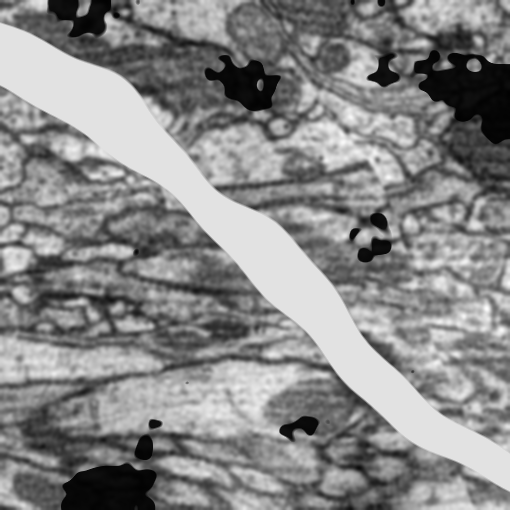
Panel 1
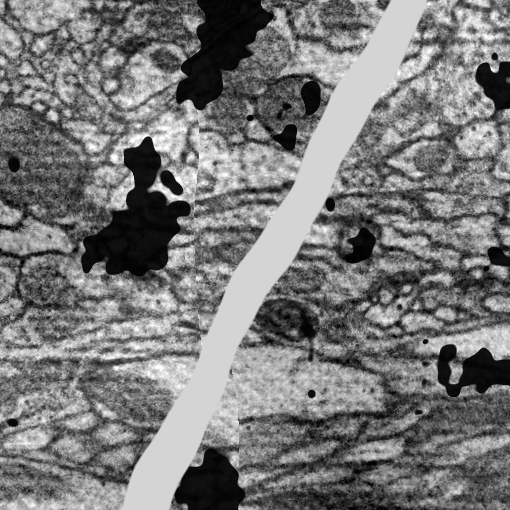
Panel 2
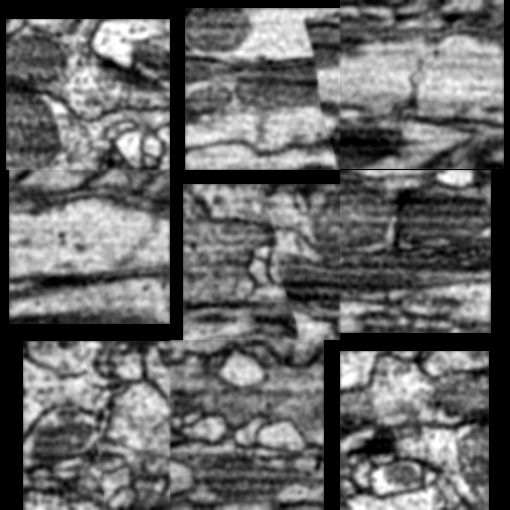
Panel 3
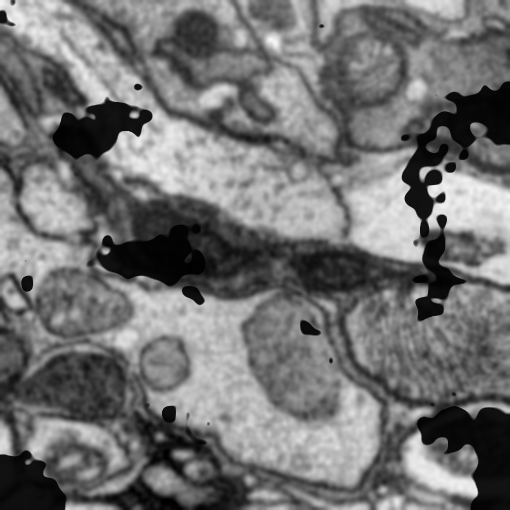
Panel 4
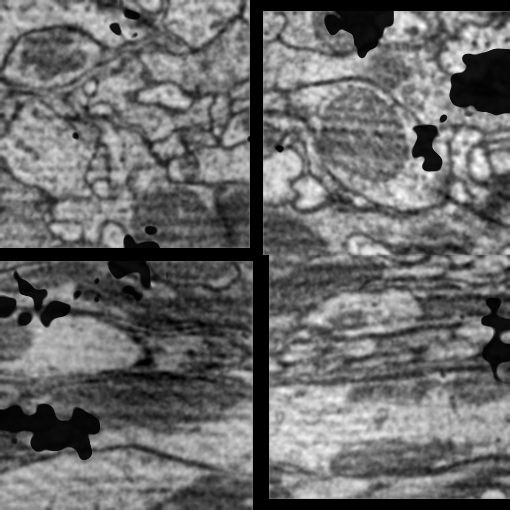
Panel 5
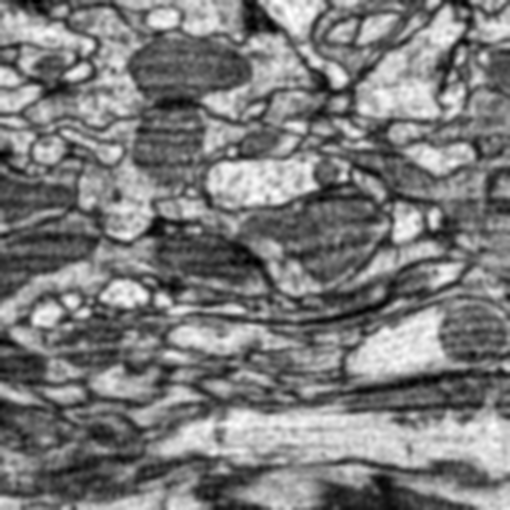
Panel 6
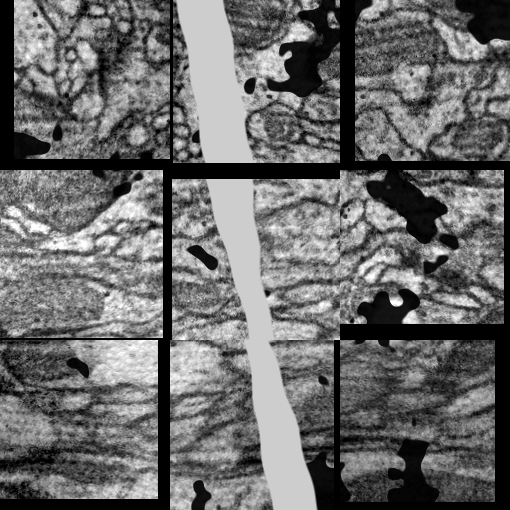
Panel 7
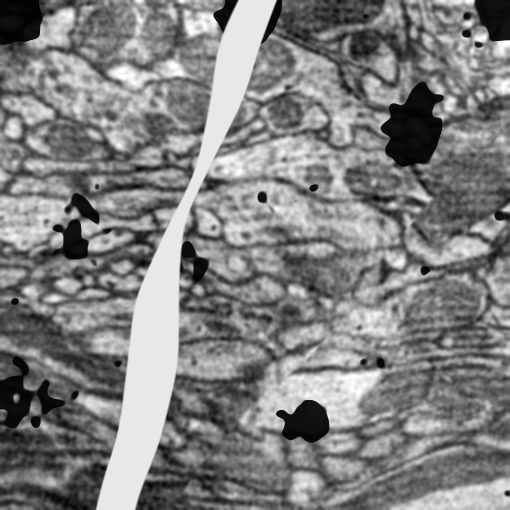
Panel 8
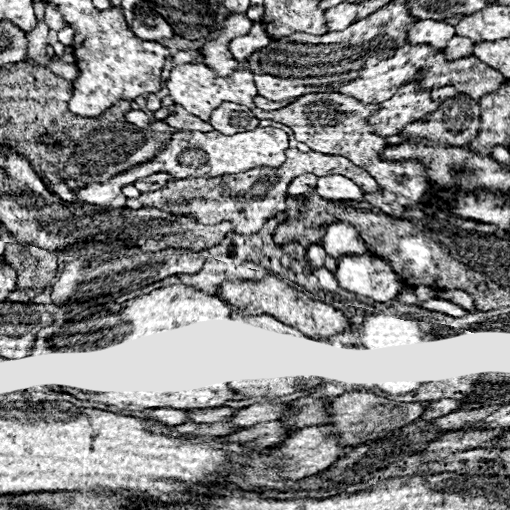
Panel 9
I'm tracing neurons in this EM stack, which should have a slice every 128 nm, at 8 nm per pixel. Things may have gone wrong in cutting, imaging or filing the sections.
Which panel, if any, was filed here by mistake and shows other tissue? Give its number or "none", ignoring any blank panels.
4

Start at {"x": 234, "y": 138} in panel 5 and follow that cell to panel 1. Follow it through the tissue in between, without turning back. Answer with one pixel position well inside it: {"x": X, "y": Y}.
{"x": 282, "y": 92}

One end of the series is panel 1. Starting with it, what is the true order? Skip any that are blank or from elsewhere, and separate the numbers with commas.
1, 2, 8, 7, 9, 6, 3, 5

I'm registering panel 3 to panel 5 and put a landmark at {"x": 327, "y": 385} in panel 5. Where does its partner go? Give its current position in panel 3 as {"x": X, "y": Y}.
{"x": 467, "y": 31}

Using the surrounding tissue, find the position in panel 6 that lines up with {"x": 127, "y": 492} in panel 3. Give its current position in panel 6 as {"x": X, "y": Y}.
{"x": 408, "y": 157}

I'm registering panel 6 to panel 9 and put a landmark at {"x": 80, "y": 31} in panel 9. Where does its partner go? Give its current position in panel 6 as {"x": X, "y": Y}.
{"x": 438, "y": 56}

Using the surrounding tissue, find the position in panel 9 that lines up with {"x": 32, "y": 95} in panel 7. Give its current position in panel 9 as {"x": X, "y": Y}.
{"x": 10, "y": 58}

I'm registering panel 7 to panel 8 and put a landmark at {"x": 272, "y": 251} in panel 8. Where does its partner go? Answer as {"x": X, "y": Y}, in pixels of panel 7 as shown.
{"x": 296, "y": 268}

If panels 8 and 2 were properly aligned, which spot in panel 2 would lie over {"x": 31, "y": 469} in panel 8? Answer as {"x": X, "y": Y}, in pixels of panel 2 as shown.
{"x": 504, "y": 498}

